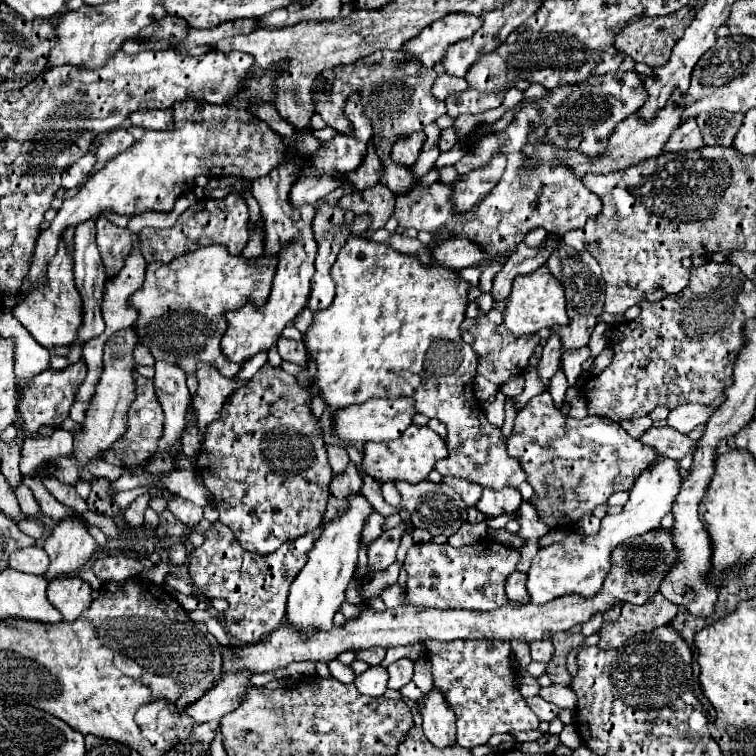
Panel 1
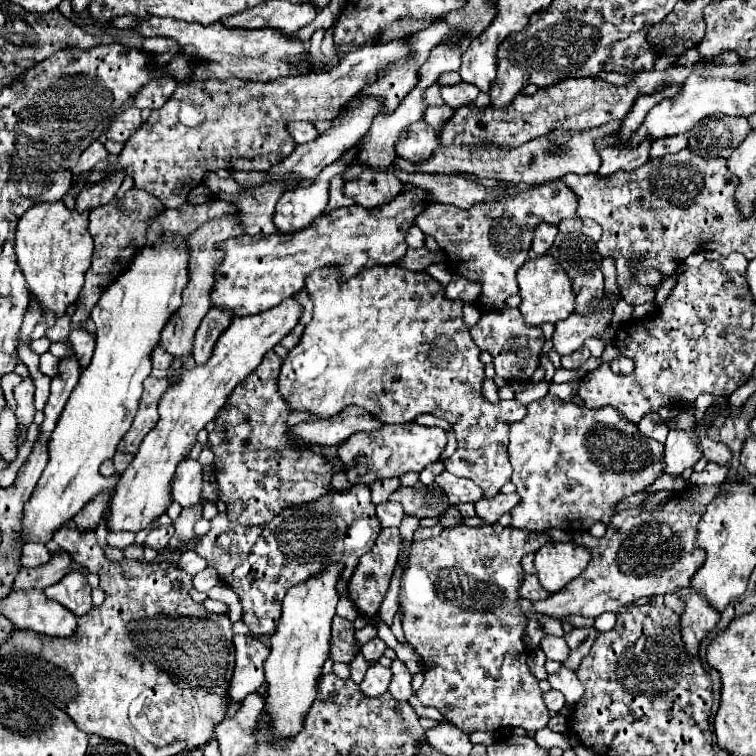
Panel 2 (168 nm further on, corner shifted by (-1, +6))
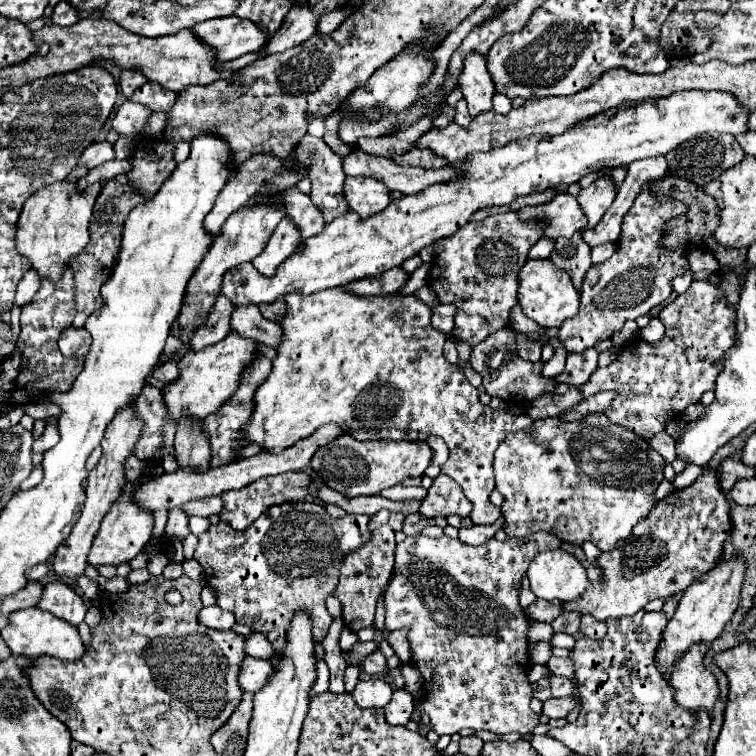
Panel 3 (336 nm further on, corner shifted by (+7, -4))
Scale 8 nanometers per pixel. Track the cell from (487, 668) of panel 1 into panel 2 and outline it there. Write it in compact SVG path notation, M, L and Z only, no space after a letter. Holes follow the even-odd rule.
M457 524L453 528L443 528L443 532L435 538L427 538L427 540L413 540L411 542L411 558L409 564L401 576L401 590L399 590L399 610L403 612L403 632L407 638L407 644L413 646L423 664L425 664L425 682L423 686L417 690L417 698L423 706L431 706L437 708L451 724L455 724L459 730L471 734L475 730L485 730L485 732L493 732L499 728L511 728L511 726L519 726L525 730L539 730L545 728L549 722L549 710L543 702L543 692L539 690L539 680L531 674L529 666L527 666L527 644L523 640L525 634L525 626L527 626L527 618L521 612L519 604L519 586L521 586L521 578L523 578L523 566L521 566L521 558L529 552L537 552L541 548L541 544L549 542L551 538L543 532L535 532L535 530L517 530L513 526L503 528L501 524L491 524L491 526L479 526L479 528L469 528L463 524Z

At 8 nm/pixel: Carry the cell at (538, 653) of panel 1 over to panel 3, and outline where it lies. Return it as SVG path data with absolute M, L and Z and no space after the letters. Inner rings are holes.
M551 656L549 662L547 662L547 668L549 668L555 676L565 676L565 678L573 676L573 672L575 672L571 658L555 658L555 656Z

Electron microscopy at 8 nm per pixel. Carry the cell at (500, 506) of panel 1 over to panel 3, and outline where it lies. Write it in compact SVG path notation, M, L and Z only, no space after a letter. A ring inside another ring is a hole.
M503 518L495 520L493 524L475 524L471 528L461 528L459 530L459 540L465 542L465 544L473 544L473 546L479 546L483 544L485 540L493 538L493 534L503 526Z

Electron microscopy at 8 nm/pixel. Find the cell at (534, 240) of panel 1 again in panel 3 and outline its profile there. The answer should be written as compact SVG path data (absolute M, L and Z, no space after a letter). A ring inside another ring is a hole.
M543 236L541 240L537 240L537 244L531 246L529 258L547 258L551 254L551 250L553 250L553 244L555 244L553 238L545 238Z

